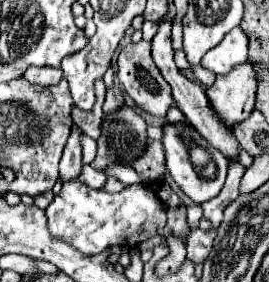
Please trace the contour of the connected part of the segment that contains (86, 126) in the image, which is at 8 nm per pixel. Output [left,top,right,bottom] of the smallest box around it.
[71,95,104,139]

